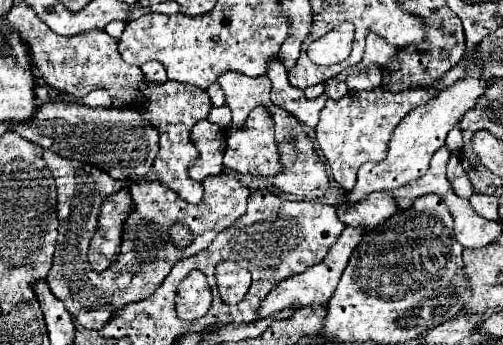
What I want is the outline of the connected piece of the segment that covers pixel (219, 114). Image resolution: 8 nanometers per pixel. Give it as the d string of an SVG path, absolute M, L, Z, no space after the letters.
M221 107L221 109L215 109L215 111L211 109L207 119L213 121L213 123L219 123L219 127L227 127L231 123L231 113L227 111L227 107Z

